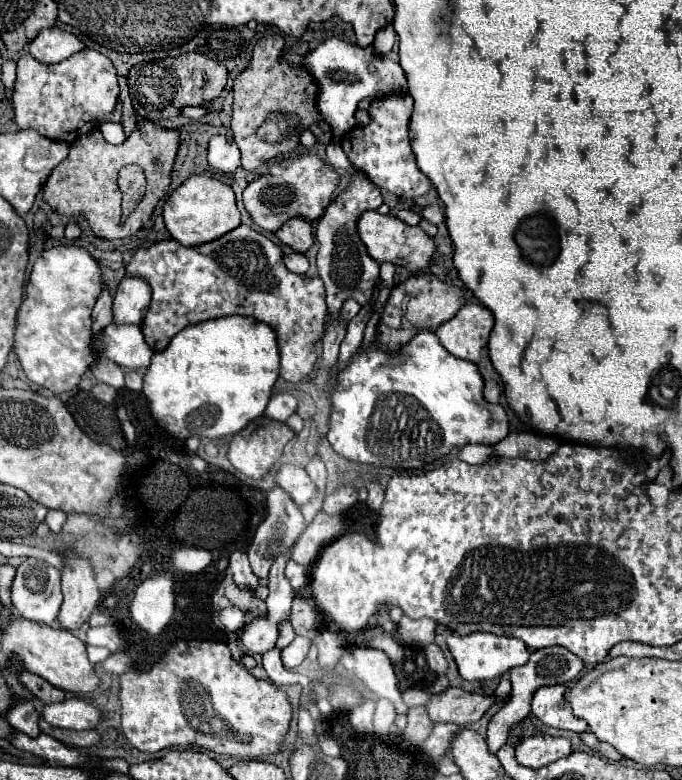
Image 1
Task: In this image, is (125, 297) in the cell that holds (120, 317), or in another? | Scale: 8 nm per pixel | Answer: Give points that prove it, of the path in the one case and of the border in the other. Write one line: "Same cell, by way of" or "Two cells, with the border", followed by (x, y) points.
Same cell, by way of (126, 307)

